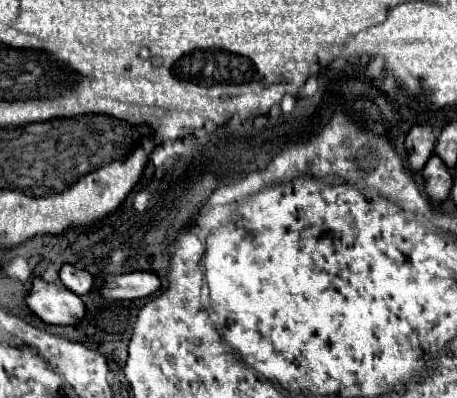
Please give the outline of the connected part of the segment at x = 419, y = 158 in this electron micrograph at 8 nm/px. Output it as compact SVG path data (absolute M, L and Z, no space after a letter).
M414 125L406 135L406 151L408 151L408 163L412 171L420 171L424 163L434 153L434 135L430 125Z

